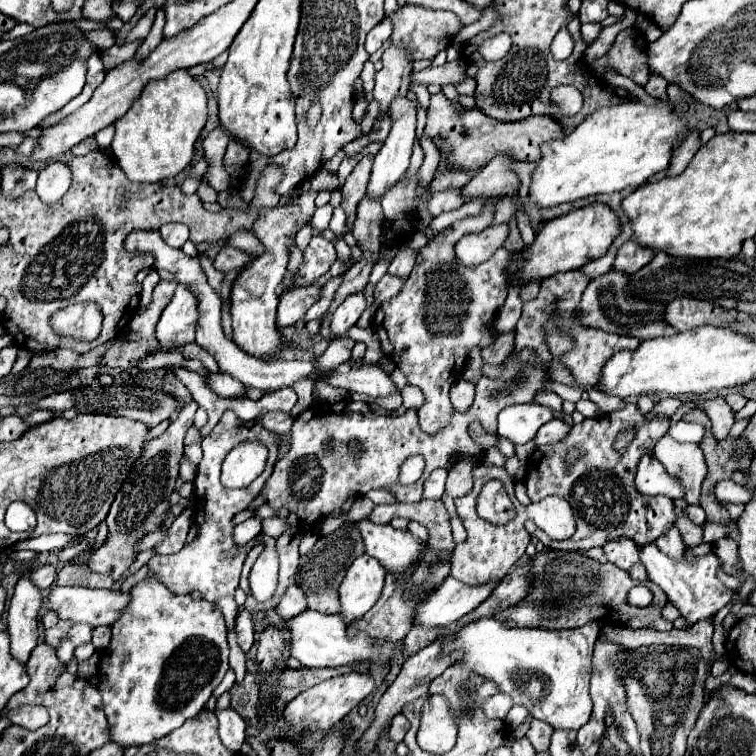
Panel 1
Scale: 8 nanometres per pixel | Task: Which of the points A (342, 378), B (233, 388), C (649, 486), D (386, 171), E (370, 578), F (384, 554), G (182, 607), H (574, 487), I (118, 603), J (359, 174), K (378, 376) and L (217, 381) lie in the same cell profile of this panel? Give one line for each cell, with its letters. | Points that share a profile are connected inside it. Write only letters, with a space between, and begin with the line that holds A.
A K
B L
C
D
E
F
G
H
I
J

